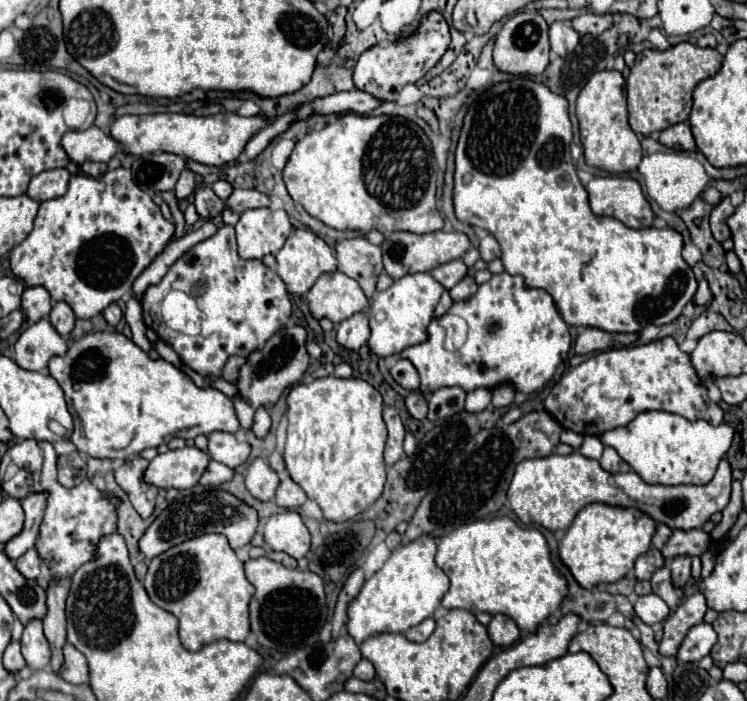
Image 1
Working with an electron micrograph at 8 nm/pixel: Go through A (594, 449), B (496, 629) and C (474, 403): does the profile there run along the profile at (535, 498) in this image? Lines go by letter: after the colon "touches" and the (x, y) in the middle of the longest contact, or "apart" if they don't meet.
A: touches (585, 456)
B: apart
C: apart

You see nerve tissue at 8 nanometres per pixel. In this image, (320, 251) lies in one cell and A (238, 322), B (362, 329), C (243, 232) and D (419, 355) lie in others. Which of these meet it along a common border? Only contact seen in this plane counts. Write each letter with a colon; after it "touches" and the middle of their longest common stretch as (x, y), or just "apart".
A: touches (283, 283)
B: apart
C: touches (285, 241)
D: apart

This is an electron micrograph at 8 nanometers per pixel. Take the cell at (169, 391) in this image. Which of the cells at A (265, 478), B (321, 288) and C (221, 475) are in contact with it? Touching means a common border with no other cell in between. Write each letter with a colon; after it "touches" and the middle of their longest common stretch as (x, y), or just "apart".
A: apart
B: apart
C: apart

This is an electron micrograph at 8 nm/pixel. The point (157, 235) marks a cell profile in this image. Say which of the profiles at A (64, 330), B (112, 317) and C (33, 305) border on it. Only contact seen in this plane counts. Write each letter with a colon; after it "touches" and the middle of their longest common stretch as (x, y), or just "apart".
A: touches (69, 307)
B: touches (109, 304)
C: touches (44, 288)

